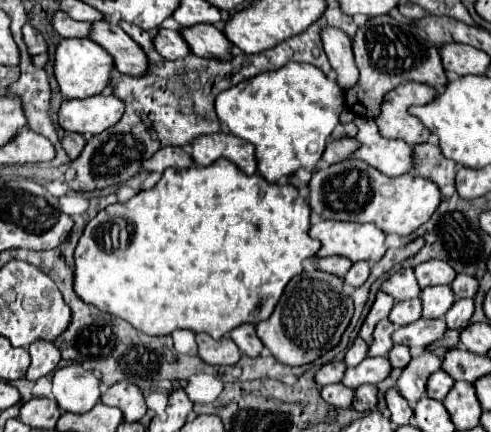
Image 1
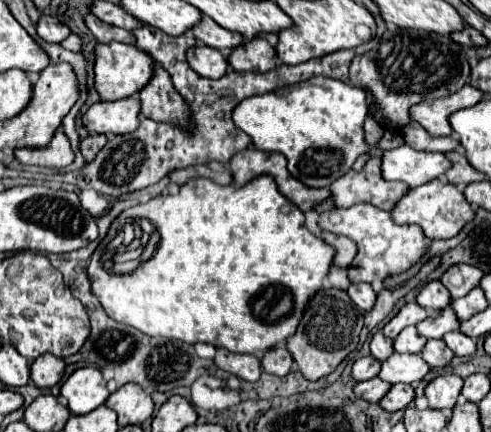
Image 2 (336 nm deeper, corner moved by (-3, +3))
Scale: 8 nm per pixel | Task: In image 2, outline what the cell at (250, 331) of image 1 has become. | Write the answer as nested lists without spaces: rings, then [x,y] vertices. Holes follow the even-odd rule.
[[[275,345],[273,349],[269,349],[269,353],[263,355],[261,367],[263,367],[267,373],[273,373],[273,375],[283,377],[285,373],[291,371],[291,367],[293,367],[293,357],[291,357],[291,353],[285,349],[285,345]]]

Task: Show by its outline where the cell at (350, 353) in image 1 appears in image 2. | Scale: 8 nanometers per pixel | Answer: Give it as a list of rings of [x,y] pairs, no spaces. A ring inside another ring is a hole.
[[[377,331],[371,339],[371,355],[377,359],[377,361],[385,361],[389,355],[393,353],[393,341],[387,339],[381,331]]]

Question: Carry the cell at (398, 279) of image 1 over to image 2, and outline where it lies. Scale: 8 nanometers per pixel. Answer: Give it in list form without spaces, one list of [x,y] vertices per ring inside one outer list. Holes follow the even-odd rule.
[[[427,281],[427,283],[423,283],[423,287],[419,289],[415,301],[417,301],[423,309],[439,311],[439,309],[443,309],[443,307],[449,305],[451,297],[449,297],[447,289],[445,289],[439,281]]]

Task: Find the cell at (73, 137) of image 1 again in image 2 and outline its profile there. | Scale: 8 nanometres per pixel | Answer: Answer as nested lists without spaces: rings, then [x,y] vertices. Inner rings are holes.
[[[87,135],[85,139],[81,139],[79,149],[81,149],[85,161],[87,161],[87,163],[93,161],[95,155],[101,151],[101,147],[103,147],[105,143],[107,143],[107,137],[105,137],[105,135]]]

